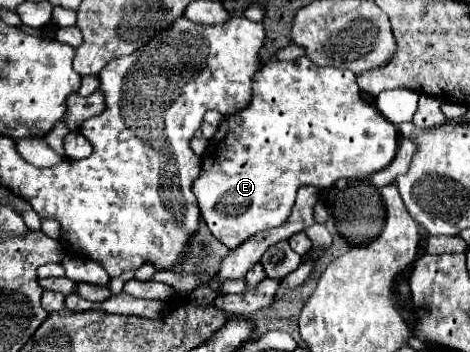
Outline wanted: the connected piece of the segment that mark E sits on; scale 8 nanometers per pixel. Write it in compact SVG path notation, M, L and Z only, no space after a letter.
M307 56L303 58L297 58L297 60L291 60L291 62L281 62L281 60L269 60L261 72L255 76L253 80L253 98L251 98L251 104L239 112L239 114L233 114L233 116L227 116L219 128L217 128L217 134L215 134L215 140L211 140L211 146L207 148L207 152L203 154L203 172L199 174L199 178L193 182L193 194L197 196L197 202L199 202L199 210L201 210L201 216L203 220L207 222L209 230L213 232L213 236L217 240L221 240L229 250L237 248L239 244L243 244L247 238L255 236L257 232L267 232L271 228L279 228L281 224L285 224L285 220L289 218L289 212L293 208L293 202L295 202L295 194L297 194L297 188L303 186L303 184L311 184L311 186L317 186L317 188L327 188L331 186L333 182L337 182L339 178L355 178L355 180L363 180L379 170L383 170L395 156L397 152L397 128L381 116L381 112L363 102L361 98L361 90L355 82L355 74L349 72L349 70L341 70L341 68L333 68L333 66L317 66L313 64Z

